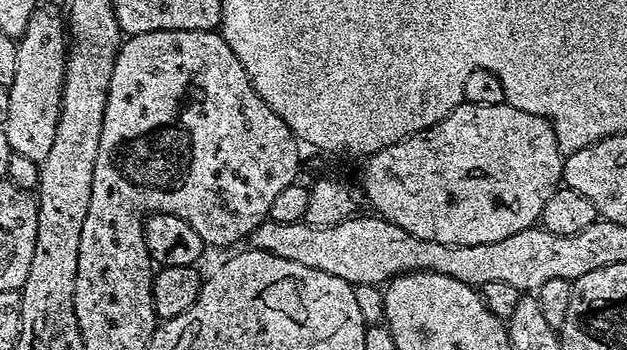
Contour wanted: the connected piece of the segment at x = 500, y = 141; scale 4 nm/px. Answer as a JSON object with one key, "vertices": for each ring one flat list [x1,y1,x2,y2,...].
{"vertices":[[456,105,445,119,433,123,428,129,417,131,397,143,378,149,370,154,363,165,363,193,372,205,374,212,384,217,389,223,401,227,401,231,409,231,409,235,417,235,417,239,433,239,433,243,449,243,450,245,476,245,477,243,497,243,497,239,509,239,509,235,517,235,517,231,532,228,542,218,545,203,556,192,563,175,563,157,559,152,559,144,555,132,545,119,537,115,529,115,529,111,517,111,517,107,502,105]]}

